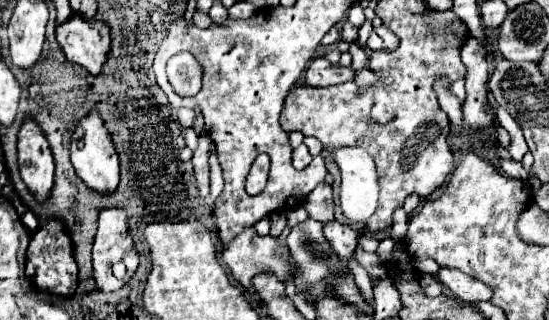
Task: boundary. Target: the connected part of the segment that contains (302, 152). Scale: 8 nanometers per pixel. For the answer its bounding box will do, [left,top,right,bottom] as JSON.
[292,144,312,170]

